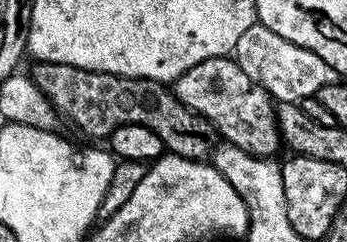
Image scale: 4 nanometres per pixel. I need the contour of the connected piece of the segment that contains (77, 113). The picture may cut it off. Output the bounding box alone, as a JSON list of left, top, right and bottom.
[29,62,217,160]

